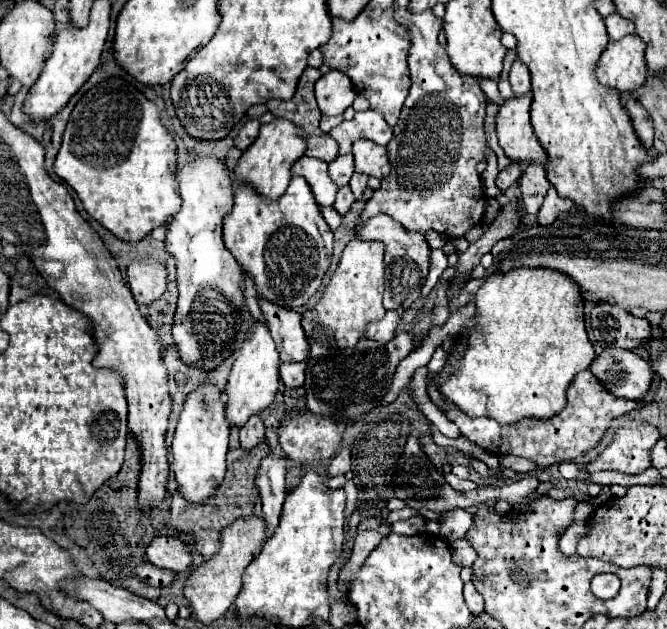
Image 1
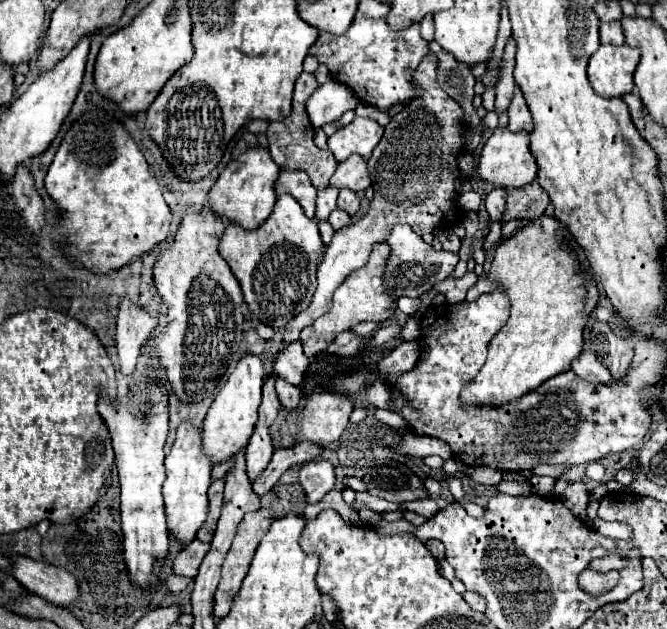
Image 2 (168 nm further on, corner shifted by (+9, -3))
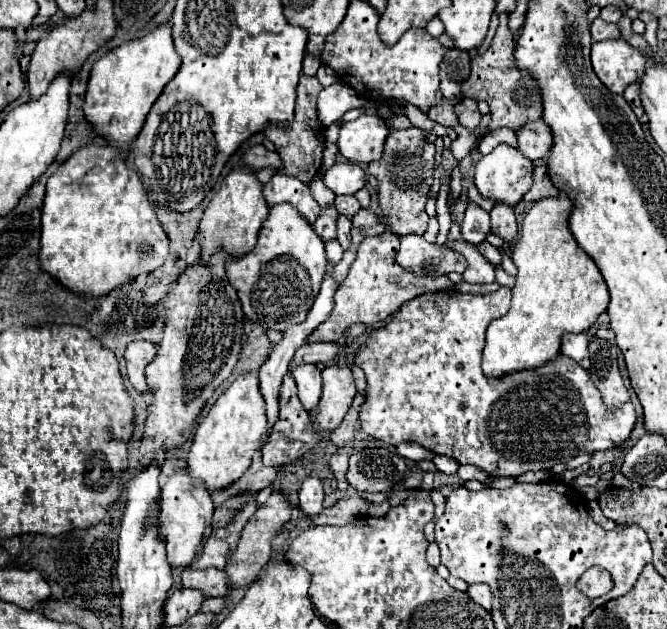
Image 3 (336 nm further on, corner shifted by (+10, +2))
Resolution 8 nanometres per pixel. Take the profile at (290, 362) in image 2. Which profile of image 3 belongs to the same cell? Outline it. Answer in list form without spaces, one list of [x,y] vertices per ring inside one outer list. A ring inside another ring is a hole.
[[[302,364],[302,366],[296,366],[290,374],[296,380],[302,406],[308,412],[312,412],[318,406],[318,400],[320,400],[320,394],[322,394],[320,370],[314,364]]]

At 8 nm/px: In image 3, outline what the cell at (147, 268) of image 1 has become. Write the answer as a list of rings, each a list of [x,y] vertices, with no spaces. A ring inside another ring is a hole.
[[[132,342],[126,348],[126,366],[128,366],[128,378],[132,386],[142,392],[150,394],[150,386],[146,382],[144,370],[146,366],[156,358],[156,346],[150,342]]]

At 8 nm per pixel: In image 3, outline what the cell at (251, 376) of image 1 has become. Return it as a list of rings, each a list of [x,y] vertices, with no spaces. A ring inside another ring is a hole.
[[[242,374],[218,398],[208,416],[202,418],[202,422],[198,424],[192,448],[186,458],[190,478],[194,482],[200,480],[210,494],[232,486],[248,470],[252,458],[258,454],[258,444],[264,432],[266,432],[266,410],[264,410],[264,398],[258,390],[258,376]]]

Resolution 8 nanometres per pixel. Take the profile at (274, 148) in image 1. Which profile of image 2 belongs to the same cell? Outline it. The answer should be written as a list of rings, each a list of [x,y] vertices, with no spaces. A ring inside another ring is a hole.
[[[261,145],[249,147],[235,161],[227,163],[227,167],[221,171],[219,179],[215,181],[215,185],[209,191],[209,207],[217,215],[221,215],[221,217],[225,217],[229,221],[235,221],[241,227],[255,229],[273,211],[273,205],[277,201],[275,179],[277,179],[279,173],[281,173],[281,169],[271,159],[269,151],[265,147],[261,147]]]

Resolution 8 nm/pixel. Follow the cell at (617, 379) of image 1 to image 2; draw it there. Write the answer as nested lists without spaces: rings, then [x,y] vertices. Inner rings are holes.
[[[583,351],[579,355],[579,359],[575,359],[573,367],[571,367],[579,377],[591,381],[591,383],[609,383],[613,377],[611,377],[611,371],[593,355],[593,353],[587,353]]]

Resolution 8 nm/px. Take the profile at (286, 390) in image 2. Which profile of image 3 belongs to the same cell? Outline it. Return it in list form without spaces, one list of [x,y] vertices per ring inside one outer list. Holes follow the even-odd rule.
[[[286,374],[286,378],[282,380],[280,392],[278,392],[278,404],[280,404],[280,412],[278,412],[278,420],[272,426],[270,434],[268,434],[268,442],[262,448],[262,464],[264,466],[286,466],[286,464],[296,464],[300,460],[300,456],[304,456],[306,452],[310,452],[318,442],[322,442],[322,434],[316,432],[314,422],[310,420],[310,414],[302,408],[300,400],[298,400],[298,390],[296,390],[296,382],[290,374]]]

